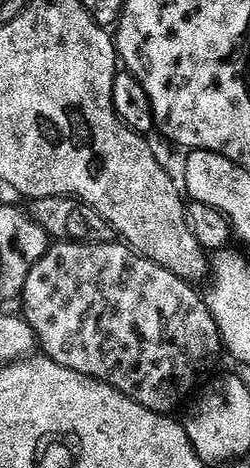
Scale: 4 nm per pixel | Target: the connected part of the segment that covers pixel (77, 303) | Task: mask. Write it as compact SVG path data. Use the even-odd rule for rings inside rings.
M59 241L48 246L45 257L29 271L21 296L21 315L34 329L41 347L47 350L44 351L46 358L91 379L108 383L153 413L174 416L175 410L208 382L210 371L225 355L213 313L207 308L206 298L195 290L187 280L143 258L122 241Z

